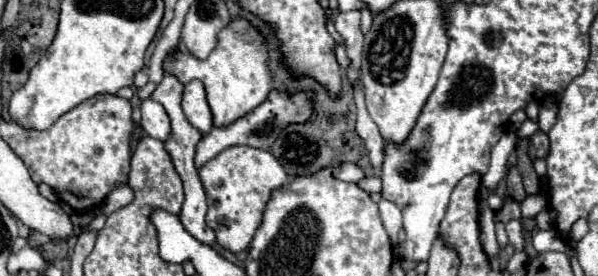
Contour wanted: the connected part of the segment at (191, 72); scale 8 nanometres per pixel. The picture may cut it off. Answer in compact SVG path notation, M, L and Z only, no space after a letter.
M235 18L219 32L217 48L205 58L199 60L191 52L171 50L163 60L163 72L175 74L181 80L201 80L207 90L207 100L213 110L215 126L227 126L237 118L245 116L253 108L257 108L271 90L271 70L267 66L269 48L265 46L265 38L261 32L245 18Z

